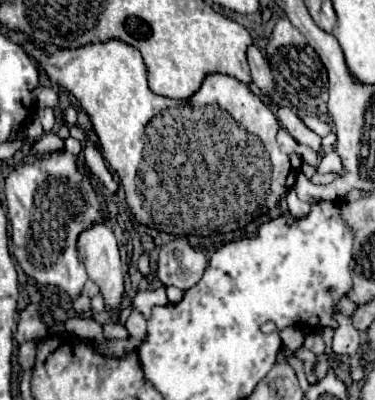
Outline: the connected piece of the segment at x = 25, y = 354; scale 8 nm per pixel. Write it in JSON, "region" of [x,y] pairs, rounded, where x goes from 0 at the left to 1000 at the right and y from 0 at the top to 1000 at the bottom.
{"region":[[[83,853],[83,858],[67,858],[51,868],[51,883],[45,883],[45,908],[56,918],[56,928],[77,928],[88,918],[88,888],[93,888],[93,858],[99,853]]]}

